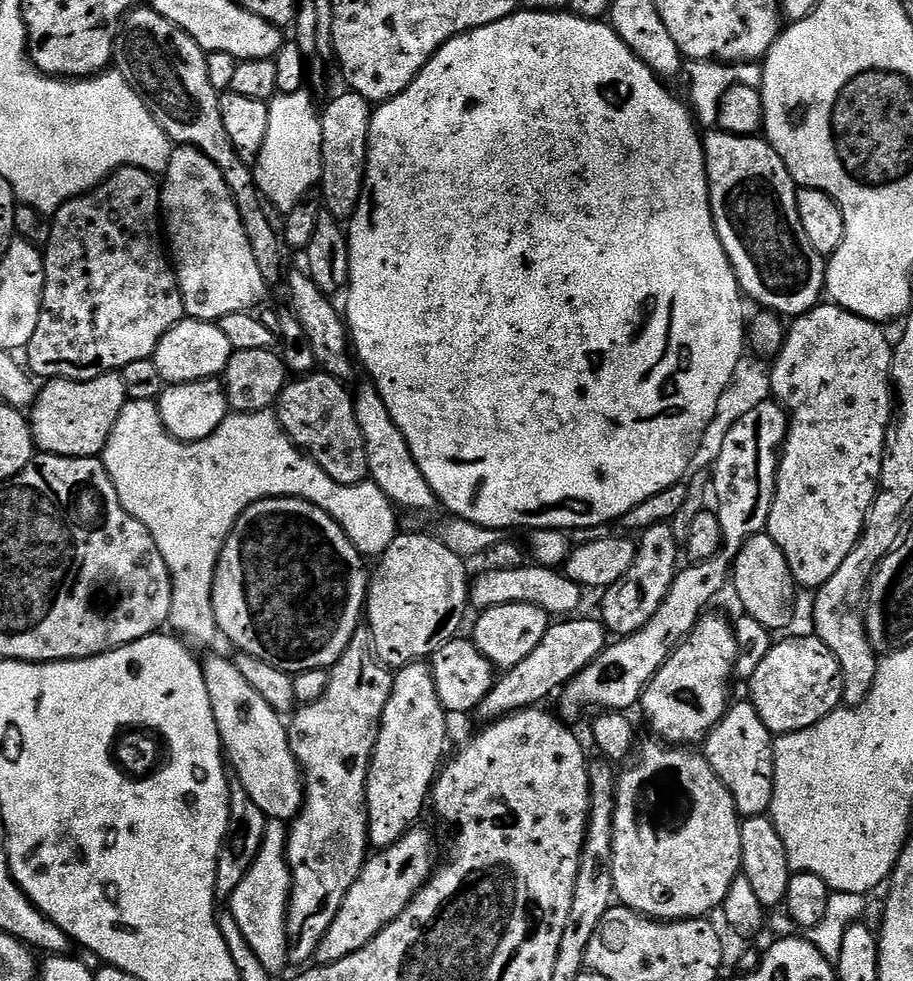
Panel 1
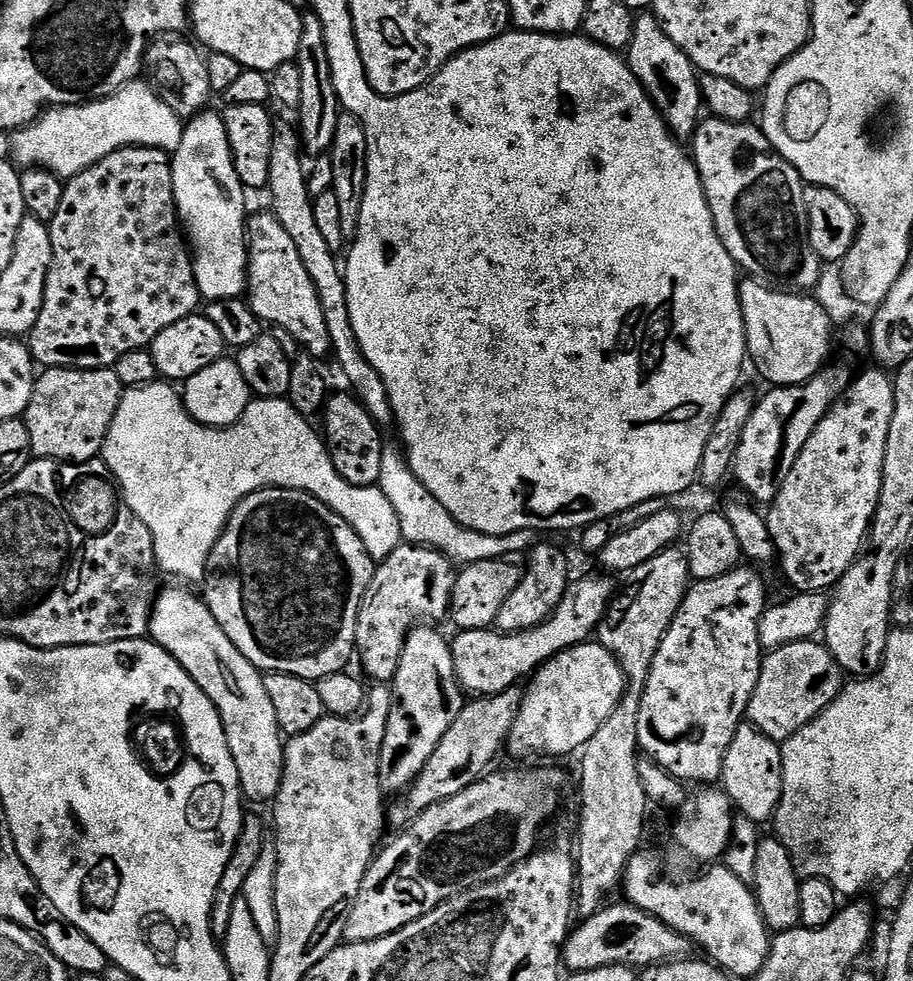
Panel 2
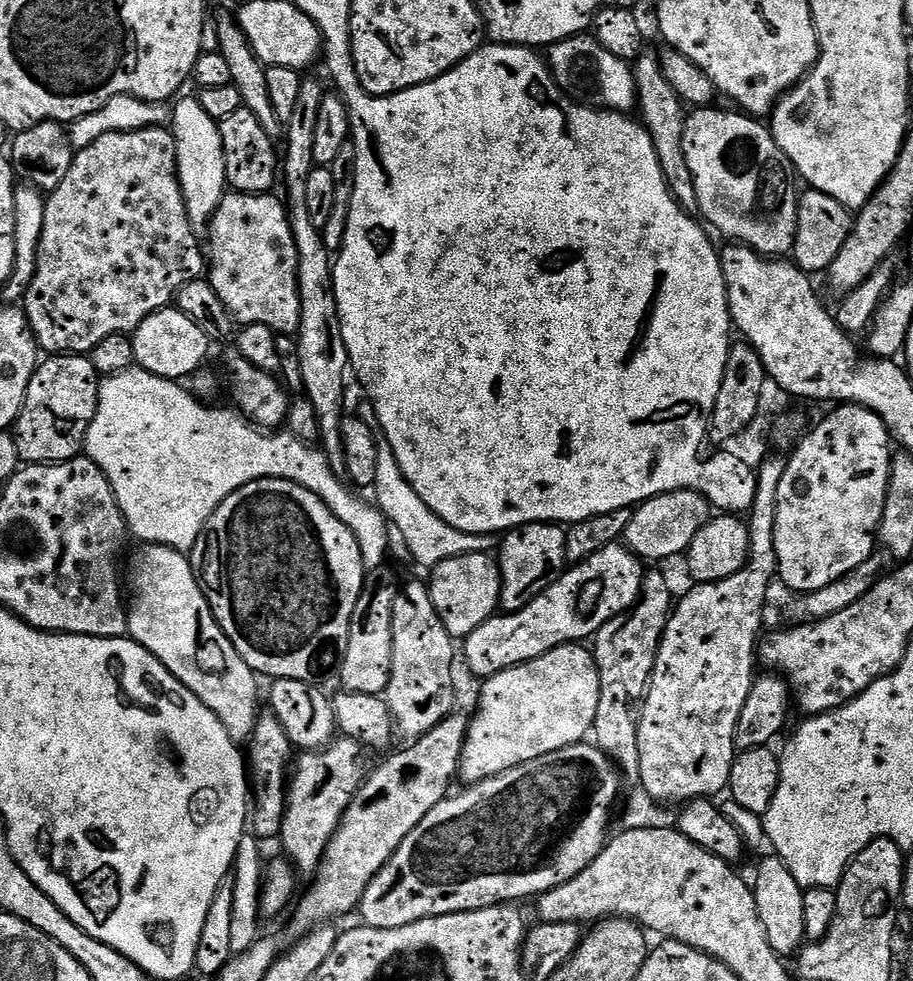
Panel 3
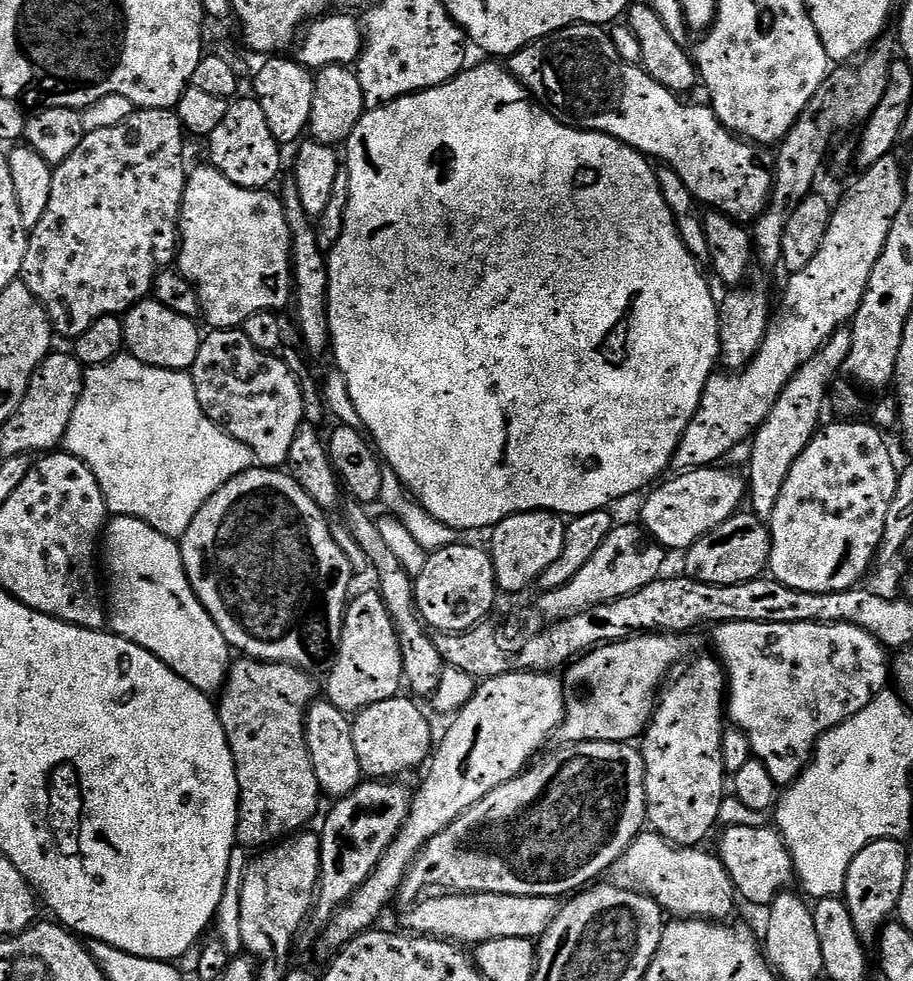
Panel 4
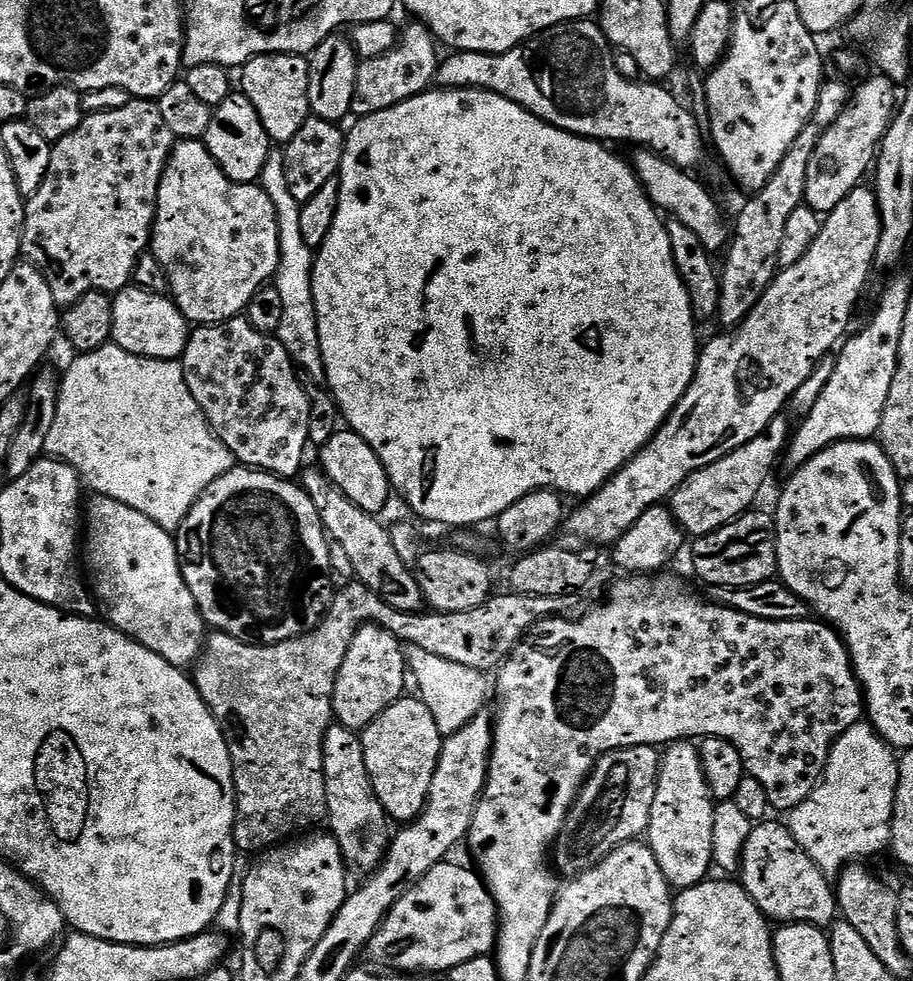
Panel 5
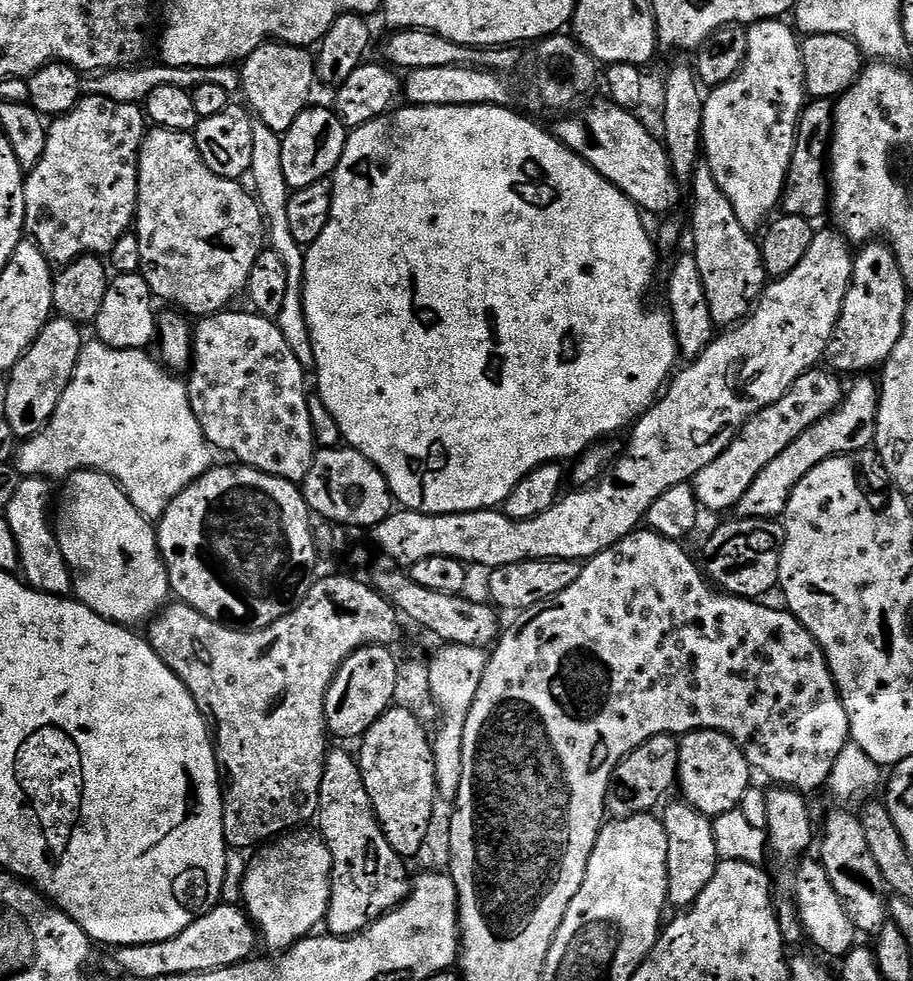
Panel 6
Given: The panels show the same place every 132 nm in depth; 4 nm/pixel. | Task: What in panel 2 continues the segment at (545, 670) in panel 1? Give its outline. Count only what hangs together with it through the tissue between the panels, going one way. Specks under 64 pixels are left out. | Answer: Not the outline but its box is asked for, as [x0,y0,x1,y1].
[387,687,522,830]

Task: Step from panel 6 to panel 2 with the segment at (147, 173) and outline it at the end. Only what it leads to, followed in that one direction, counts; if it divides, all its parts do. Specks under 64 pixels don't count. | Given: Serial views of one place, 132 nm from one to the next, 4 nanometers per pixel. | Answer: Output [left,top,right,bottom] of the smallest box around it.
[246,210,332,357]

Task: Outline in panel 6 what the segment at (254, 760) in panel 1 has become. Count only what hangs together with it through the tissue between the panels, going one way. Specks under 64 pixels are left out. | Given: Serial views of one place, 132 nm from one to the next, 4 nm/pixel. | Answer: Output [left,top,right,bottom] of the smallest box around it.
[54,470,172,625]

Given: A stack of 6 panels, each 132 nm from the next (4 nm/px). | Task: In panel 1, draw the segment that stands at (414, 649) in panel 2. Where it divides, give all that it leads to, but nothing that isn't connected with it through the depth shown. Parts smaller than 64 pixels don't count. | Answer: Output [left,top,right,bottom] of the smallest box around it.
[366,663,449,850]

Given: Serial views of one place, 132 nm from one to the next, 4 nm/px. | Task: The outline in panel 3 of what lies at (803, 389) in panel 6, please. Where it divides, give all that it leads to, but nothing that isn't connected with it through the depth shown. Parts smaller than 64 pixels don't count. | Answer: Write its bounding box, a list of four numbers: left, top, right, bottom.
[622,488,709,562]

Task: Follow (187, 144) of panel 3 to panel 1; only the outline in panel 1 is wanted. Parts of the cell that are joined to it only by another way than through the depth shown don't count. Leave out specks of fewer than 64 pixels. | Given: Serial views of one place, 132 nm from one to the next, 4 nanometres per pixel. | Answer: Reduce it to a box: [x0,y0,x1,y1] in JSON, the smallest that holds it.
[160,147,266,322]

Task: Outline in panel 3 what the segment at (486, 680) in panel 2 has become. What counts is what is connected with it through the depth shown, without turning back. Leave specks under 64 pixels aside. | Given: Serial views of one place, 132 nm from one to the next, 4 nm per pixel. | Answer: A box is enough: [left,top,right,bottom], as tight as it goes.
[463,542,646,678]

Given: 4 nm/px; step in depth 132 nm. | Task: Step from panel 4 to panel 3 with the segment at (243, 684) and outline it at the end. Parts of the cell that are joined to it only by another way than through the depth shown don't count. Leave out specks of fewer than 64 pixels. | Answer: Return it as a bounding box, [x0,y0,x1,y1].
[250,714,294,838]

